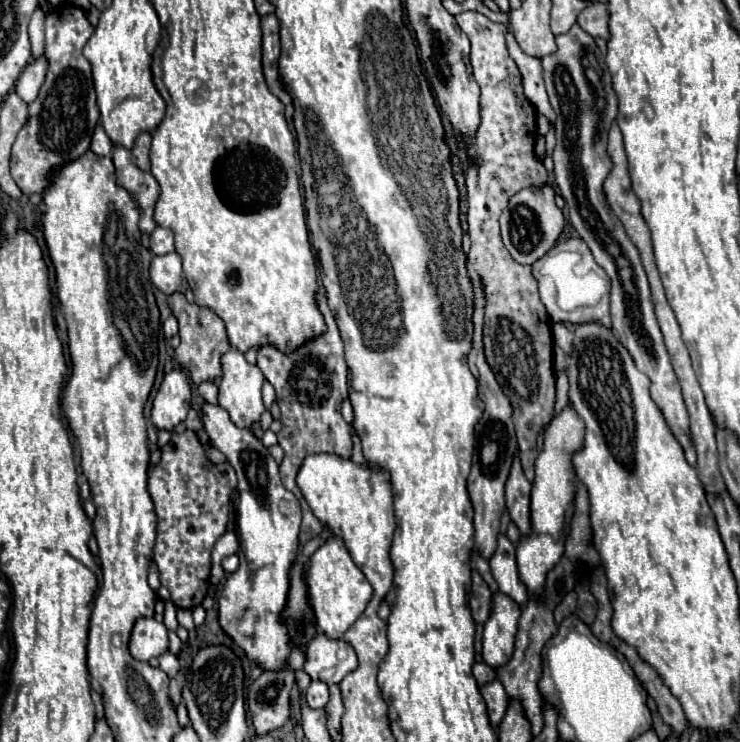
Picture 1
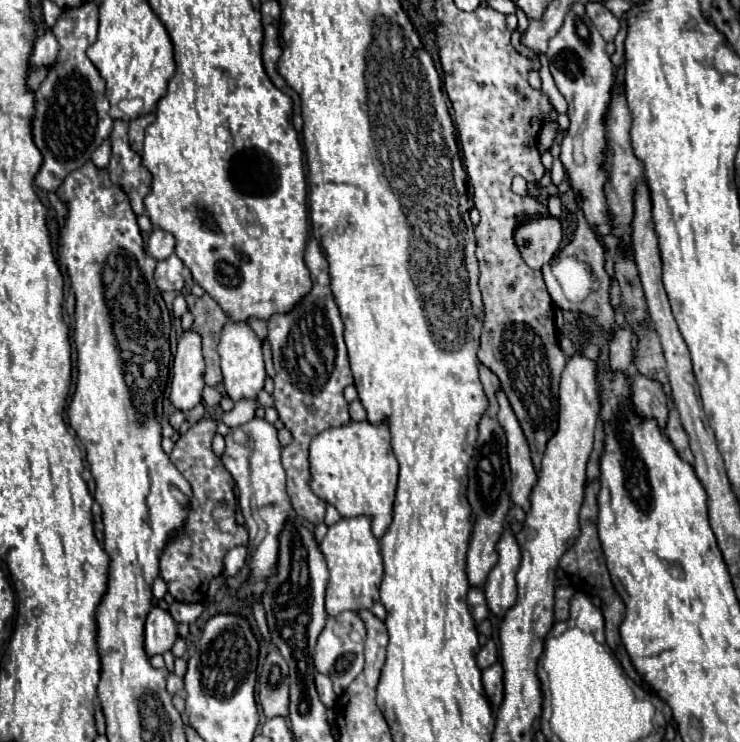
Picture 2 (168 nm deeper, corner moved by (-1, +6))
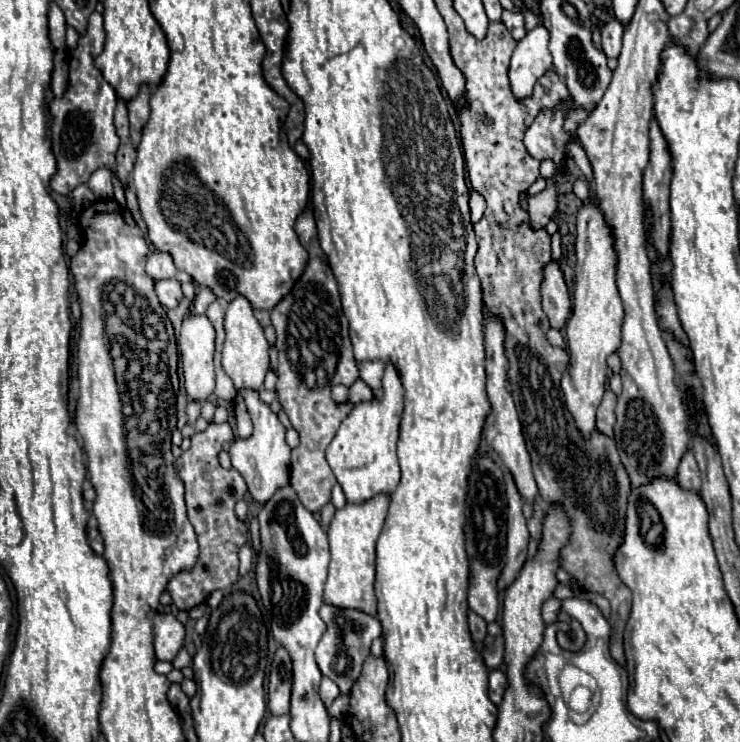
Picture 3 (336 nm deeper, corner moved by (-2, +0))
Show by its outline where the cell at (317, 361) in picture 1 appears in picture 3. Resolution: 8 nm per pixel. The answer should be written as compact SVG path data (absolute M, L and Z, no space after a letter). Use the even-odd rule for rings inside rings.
M305 208L299 214L295 232L307 248L309 260L291 292L271 310L279 348L277 396L301 438L301 444L293 448L291 454L291 486L305 508L319 514L323 504L331 500L331 488L337 482L325 460L325 450L333 440L333 434L337 434L337 426L353 408L353 404L335 404L331 400L331 388L335 384L351 386L359 378L359 368L349 340L349 322L341 310L339 286L329 260L319 246L311 208Z

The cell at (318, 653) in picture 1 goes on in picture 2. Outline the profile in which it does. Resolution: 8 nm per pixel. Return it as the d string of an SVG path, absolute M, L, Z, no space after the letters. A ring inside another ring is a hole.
M342 612L338 616L330 616L326 620L322 634L318 636L318 644L314 650L314 668L332 680L334 692L338 696L364 668L364 638L366 638L366 628L356 612Z

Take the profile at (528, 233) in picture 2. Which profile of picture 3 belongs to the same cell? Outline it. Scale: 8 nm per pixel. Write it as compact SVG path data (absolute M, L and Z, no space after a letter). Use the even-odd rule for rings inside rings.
M549 262L543 270L543 286L541 286L541 294L543 294L543 312L547 314L551 328L563 330L565 322L569 318L571 312L571 300L567 294L567 286L563 280L563 274L559 270L557 262Z

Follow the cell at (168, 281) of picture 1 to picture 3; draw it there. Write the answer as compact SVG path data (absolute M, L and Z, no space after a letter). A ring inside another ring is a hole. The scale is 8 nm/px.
M161 280L161 282L157 282L155 292L157 292L157 298L159 298L159 302L161 302L161 306L165 310L177 308L181 298L183 298L181 284L177 280Z

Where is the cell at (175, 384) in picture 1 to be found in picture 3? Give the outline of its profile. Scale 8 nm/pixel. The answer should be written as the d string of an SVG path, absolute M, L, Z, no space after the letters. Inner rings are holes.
M191 314L183 320L177 348L183 362L187 394L197 402L207 400L215 390L215 330L205 314Z

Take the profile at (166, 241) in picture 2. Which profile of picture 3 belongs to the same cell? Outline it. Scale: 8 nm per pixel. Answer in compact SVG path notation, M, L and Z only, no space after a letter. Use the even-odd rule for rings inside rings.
M153 250L151 256L147 258L147 274L159 282L161 278L175 278L177 276L177 268L173 264L173 258L165 252L159 252L159 250Z

